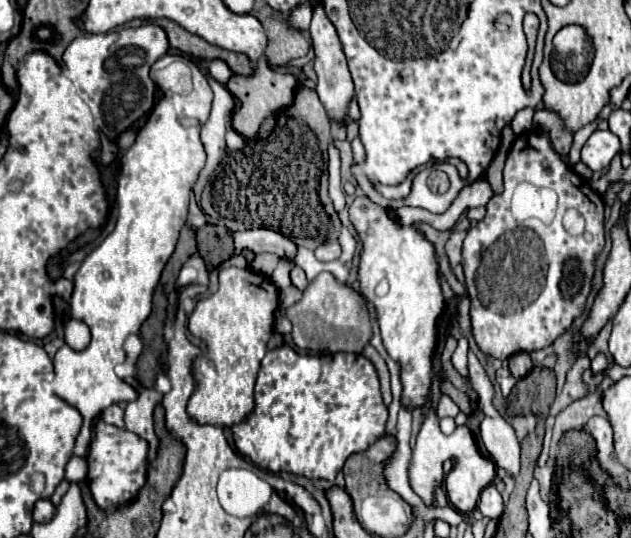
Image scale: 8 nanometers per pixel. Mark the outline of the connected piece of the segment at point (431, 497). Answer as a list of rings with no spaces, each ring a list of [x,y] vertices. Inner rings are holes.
[[[427,409],[423,413],[423,423],[421,423],[421,429],[419,429],[413,453],[411,453],[413,457],[411,457],[411,463],[409,463],[409,485],[421,497],[421,501],[425,505],[431,505],[435,501],[435,491],[438,487],[445,488],[446,495],[451,502],[451,497],[449,497],[449,473],[444,473],[443,461],[455,457],[455,453],[459,453],[459,449],[463,449],[463,453],[469,451],[469,443],[475,443],[469,427],[459,427],[451,435],[443,435],[441,429],[439,429],[439,417],[437,417],[435,409]]]

